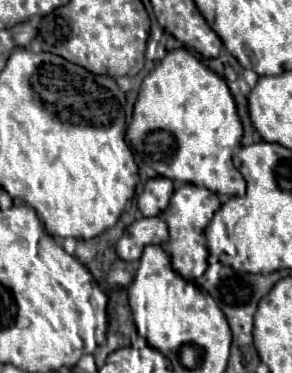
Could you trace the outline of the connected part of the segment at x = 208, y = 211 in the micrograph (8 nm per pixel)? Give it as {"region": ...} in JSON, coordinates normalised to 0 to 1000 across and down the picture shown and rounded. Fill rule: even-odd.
{"region":[[[627,493],[592,515],[579,558],[551,574],[572,595],[579,649],[565,649],[565,670],[579,676],[592,724],[620,735],[634,751],[661,756],[709,724],[709,660],[702,660],[702,611],[723,595],[729,574],[750,563],[757,542],[743,520],[668,499],[668,493]]]}

